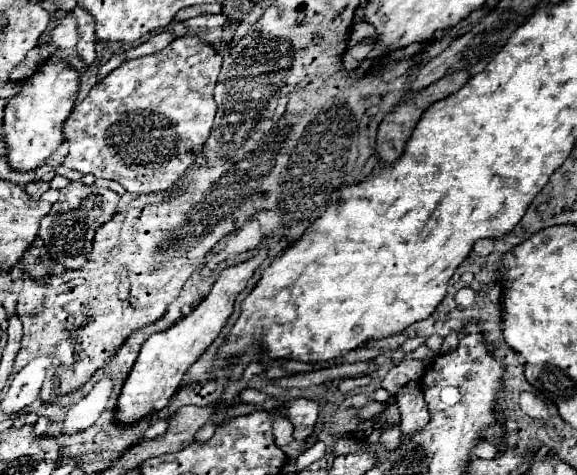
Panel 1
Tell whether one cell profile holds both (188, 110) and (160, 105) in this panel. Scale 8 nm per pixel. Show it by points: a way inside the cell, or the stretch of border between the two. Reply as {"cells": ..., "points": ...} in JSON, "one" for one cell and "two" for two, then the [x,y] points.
{"cells":"one","points":[[174,113]]}

